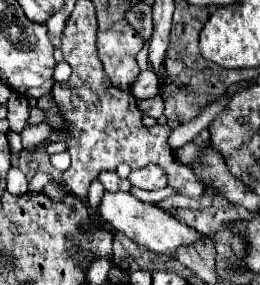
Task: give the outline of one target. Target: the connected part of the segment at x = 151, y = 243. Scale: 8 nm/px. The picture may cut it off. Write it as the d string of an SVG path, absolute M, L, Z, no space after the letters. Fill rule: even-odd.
M104 193L102 205L100 205L100 215L104 217L106 223L110 223L116 231L124 233L126 237L130 237L132 241L136 241L138 245L154 251L154 253L164 253L164 255L174 255L176 249L180 245L192 245L200 239L204 239L204 233L198 233L196 229L180 223L176 217L172 217L170 213L158 209L156 205L150 203L142 203L136 197L132 197L130 193Z

